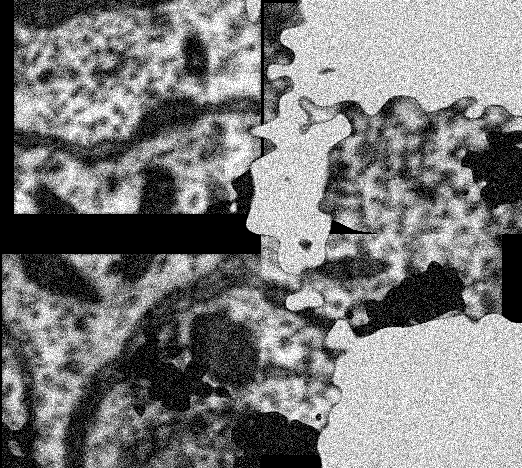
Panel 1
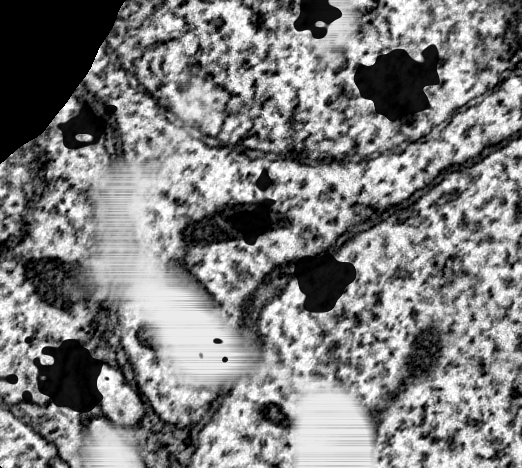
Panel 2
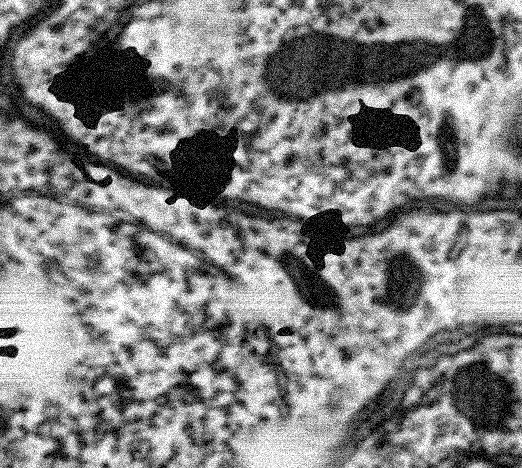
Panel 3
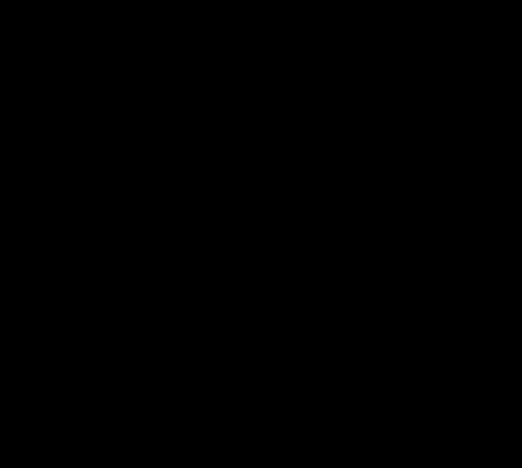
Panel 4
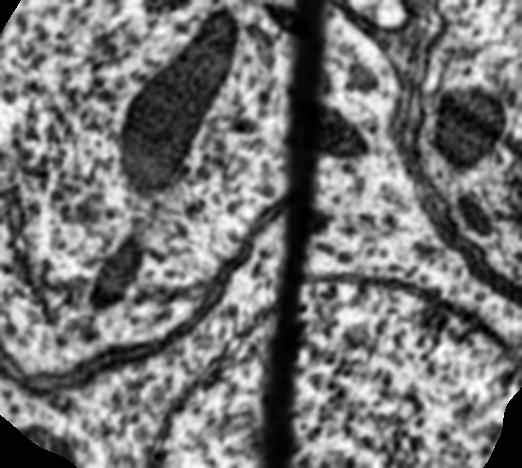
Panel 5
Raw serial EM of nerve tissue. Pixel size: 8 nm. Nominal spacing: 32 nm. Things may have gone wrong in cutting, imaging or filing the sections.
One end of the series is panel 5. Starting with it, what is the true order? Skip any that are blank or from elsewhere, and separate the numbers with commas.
5, 3, 1, 2

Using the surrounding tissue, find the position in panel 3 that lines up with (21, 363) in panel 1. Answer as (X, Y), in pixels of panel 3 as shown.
(282, 395)

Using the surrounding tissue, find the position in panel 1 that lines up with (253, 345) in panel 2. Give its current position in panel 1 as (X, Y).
(159, 122)

